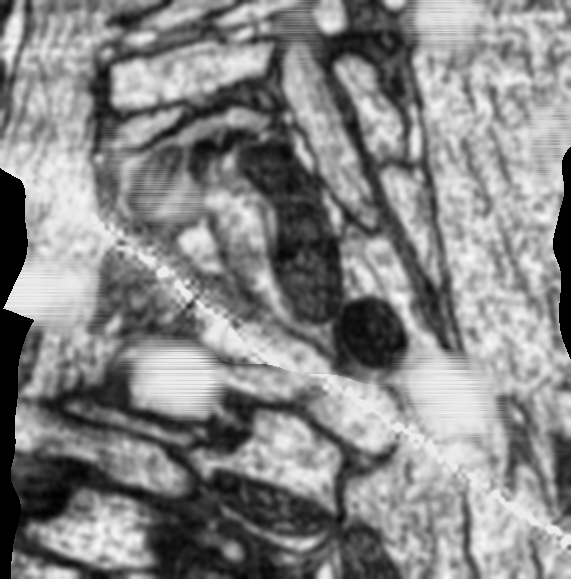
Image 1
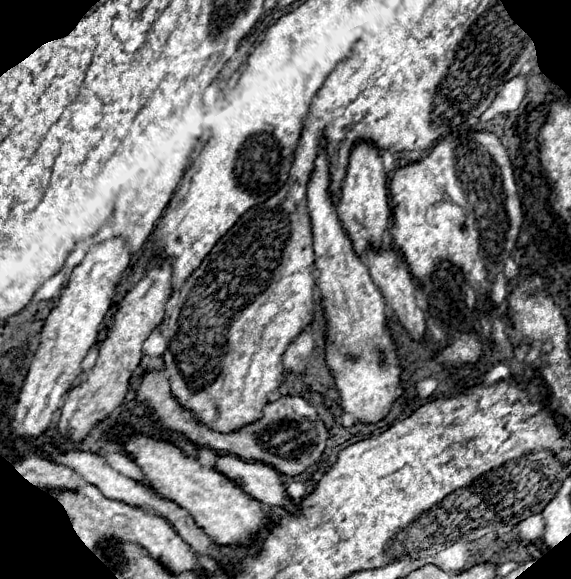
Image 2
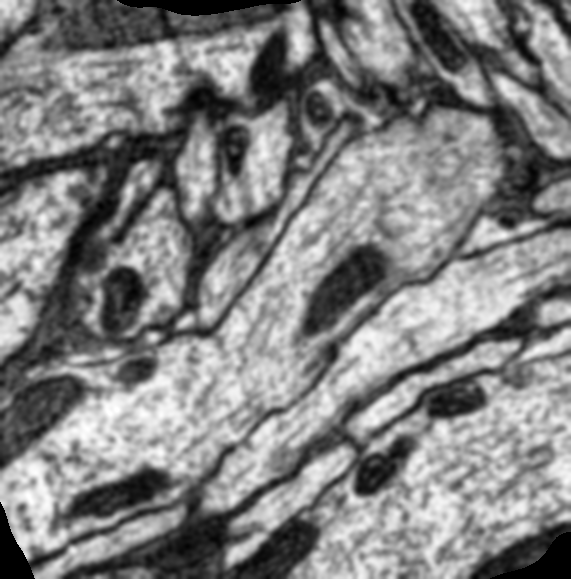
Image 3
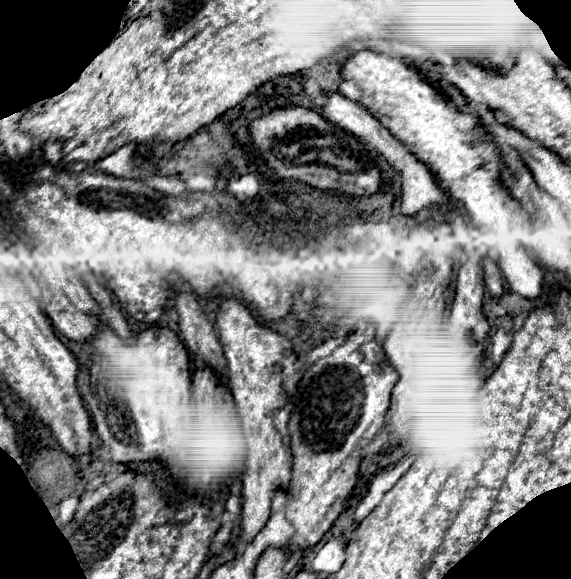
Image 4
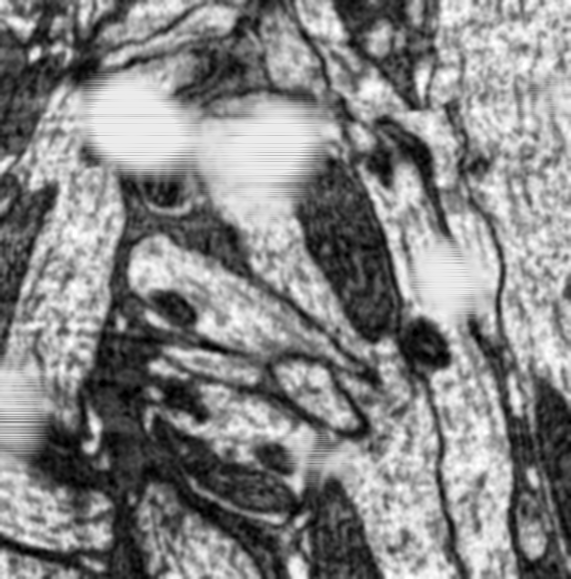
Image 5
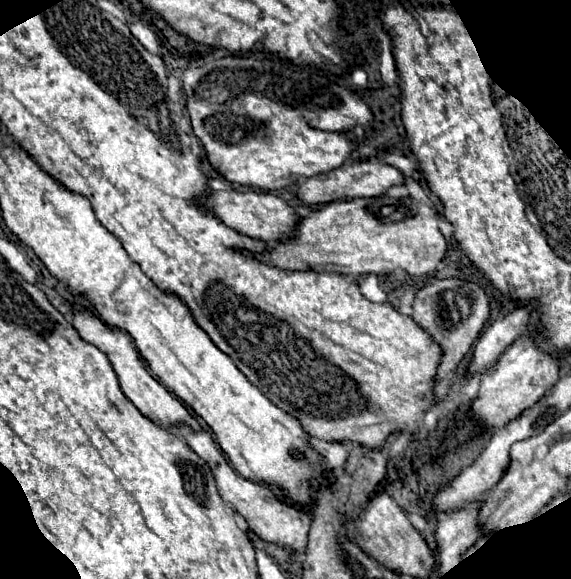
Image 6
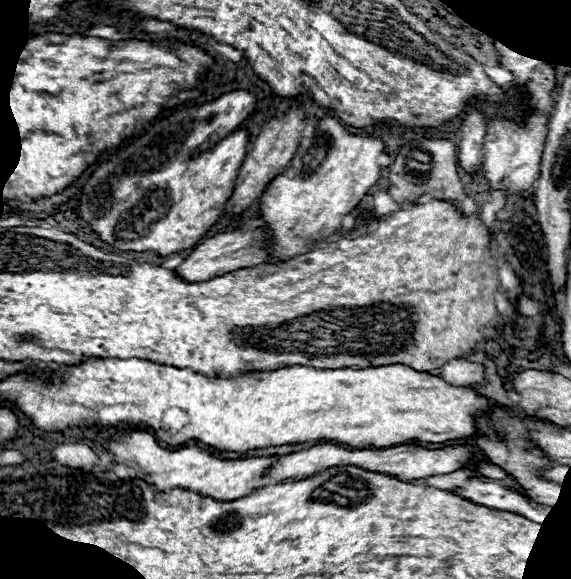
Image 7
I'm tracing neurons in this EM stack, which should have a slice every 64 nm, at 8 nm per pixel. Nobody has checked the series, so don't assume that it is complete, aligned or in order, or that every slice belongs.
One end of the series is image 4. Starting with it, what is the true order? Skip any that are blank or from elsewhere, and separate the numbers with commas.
4, 1, 2, 5, 6, 7, 3

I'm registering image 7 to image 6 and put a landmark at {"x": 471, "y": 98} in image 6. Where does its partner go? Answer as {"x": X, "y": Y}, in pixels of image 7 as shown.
{"x": 287, "y": 10}

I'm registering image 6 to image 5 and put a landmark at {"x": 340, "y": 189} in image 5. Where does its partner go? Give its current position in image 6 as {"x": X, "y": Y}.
{"x": 283, "y": 386}

